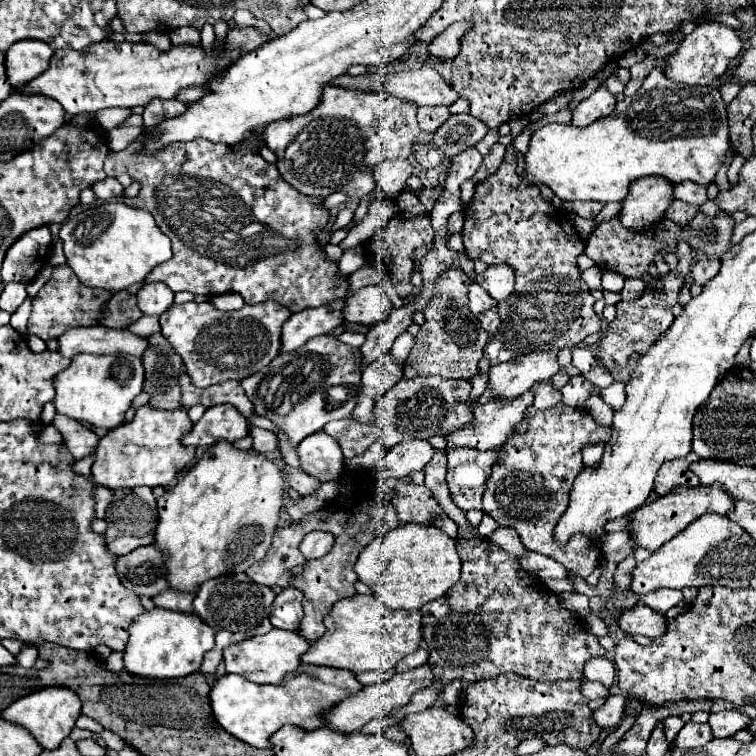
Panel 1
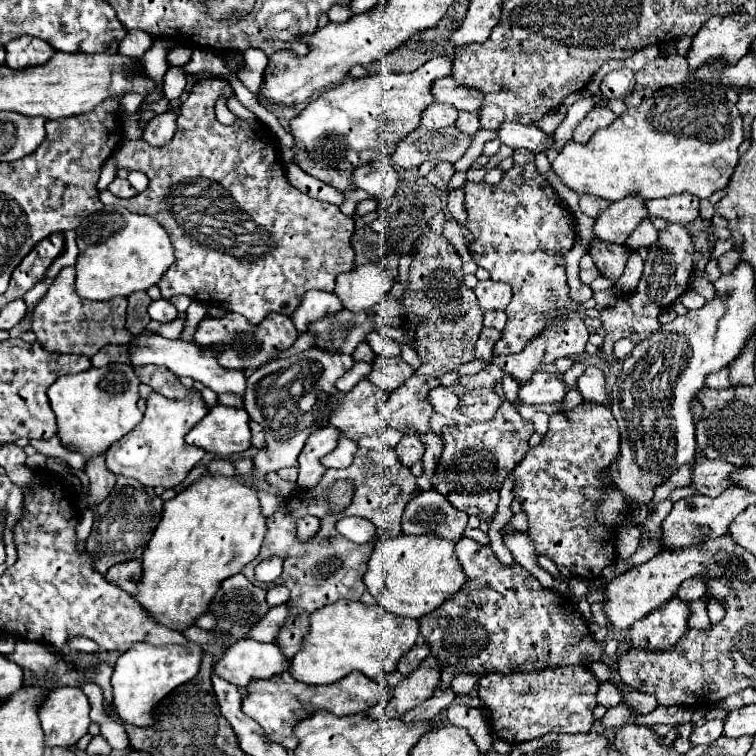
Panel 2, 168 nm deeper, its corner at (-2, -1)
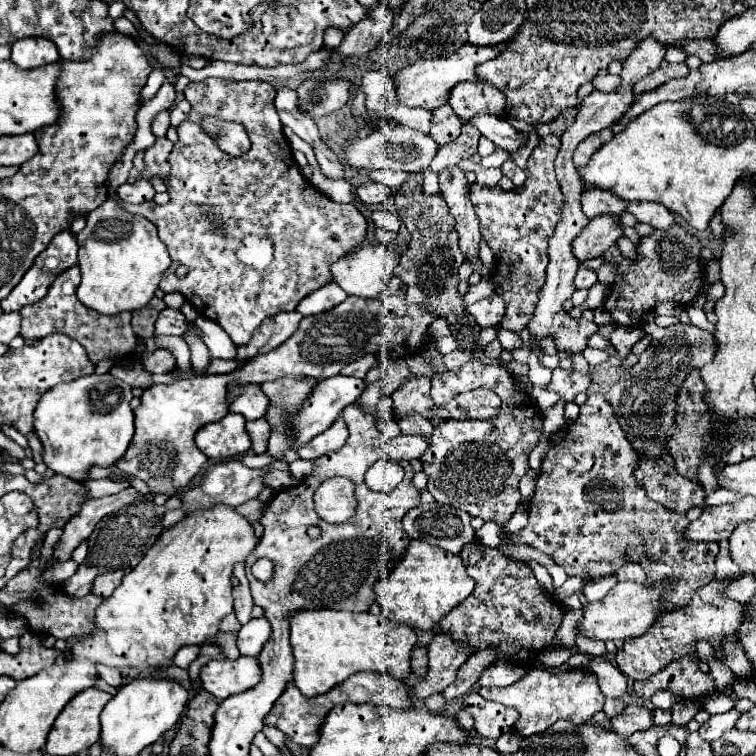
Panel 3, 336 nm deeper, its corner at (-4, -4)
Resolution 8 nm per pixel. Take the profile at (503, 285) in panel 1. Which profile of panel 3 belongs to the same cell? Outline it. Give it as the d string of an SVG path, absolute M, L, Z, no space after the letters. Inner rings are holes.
M492 292L488 298L468 306L468 314L474 316L474 320L478 322L480 328L498 326L500 320L504 318L504 310L506 310L506 302L504 302L502 294L498 294L498 292Z

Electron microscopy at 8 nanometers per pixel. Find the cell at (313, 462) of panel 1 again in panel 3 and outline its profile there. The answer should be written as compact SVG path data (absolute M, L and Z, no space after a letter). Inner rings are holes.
M338 418L328 430L324 430L316 438L312 438L308 444L304 444L298 454L302 458L320 458L324 454L330 454L330 452L336 452L338 448L342 448L346 438L348 438L346 424L342 422L342 418Z

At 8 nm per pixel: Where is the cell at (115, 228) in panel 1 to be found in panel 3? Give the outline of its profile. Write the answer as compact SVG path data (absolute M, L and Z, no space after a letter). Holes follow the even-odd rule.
M106 200L100 208L86 216L86 228L78 234L78 266L82 282L78 286L78 300L100 312L118 314L124 310L138 310L154 296L164 272L170 268L170 256L152 222L128 214L124 208Z

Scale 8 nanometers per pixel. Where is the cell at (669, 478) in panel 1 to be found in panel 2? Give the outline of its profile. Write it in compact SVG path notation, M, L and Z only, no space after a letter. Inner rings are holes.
M700 457L692 469L692 477L694 477L694 489L700 495L706 497L716 497L720 495L720 491L726 491L728 487L738 487L736 481L732 479L732 473L738 471L738 467L734 463L728 463L724 459L706 459Z

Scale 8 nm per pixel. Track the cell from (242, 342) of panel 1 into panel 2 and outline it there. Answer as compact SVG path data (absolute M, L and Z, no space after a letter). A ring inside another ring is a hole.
M226 313L222 319L206 317L198 323L194 341L200 345L214 347L218 353L218 363L226 369L240 369L240 371L252 371L264 365L268 359L276 357L280 351L294 345L298 339L298 331L290 317L284 317L280 313L270 313L260 325L250 325L242 315L238 313Z

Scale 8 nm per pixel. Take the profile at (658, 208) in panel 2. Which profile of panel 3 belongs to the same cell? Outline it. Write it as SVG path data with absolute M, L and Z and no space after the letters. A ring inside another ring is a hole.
M630 202L628 212L632 212L638 222L646 222L658 230L668 230L676 218L674 212L658 202Z

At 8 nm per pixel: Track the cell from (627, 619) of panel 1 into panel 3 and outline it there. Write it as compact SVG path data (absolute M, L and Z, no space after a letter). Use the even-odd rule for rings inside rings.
M710 582L708 586L700 588L694 594L694 602L674 610L666 610L642 636L626 638L624 646L618 650L618 656L616 656L618 668L632 680L644 680L654 672L658 672L662 666L670 664L672 660L682 658L686 654L694 654L698 640L710 640L716 648L716 656L720 658L722 656L720 640L724 636L736 638L738 626L744 616L744 604L724 598L722 592L724 592L722 584Z

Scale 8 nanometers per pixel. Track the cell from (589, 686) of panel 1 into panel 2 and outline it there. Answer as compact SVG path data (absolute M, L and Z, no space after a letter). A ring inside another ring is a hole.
M610 681L600 683L600 687L598 687L598 703L604 705L604 707L614 707L614 705L622 703L622 693L616 691L614 683L610 683Z

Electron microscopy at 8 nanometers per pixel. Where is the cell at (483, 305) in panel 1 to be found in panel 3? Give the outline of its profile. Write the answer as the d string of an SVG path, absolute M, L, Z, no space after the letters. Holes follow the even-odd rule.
M496 326L496 336L498 336L498 342L502 344L502 348L508 350L508 352L522 346L520 336L514 334L514 332L510 332L510 330L506 330L506 328L502 328L502 326Z

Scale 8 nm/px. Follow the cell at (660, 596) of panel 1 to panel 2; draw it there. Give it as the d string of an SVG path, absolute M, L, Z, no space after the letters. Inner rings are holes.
M688 579L678 589L678 597L684 601L696 601L704 593L706 593L706 581L704 579Z

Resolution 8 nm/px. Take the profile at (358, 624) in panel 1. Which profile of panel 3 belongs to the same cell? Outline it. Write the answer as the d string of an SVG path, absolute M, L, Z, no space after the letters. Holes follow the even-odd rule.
M302 610L290 618L290 644L294 652L294 684L308 698L324 694L356 672L382 672L404 680L410 674L410 652L416 632L370 612Z

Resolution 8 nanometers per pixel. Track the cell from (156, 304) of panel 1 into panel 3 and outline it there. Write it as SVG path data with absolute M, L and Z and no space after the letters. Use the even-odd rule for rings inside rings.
M162 310L156 320L156 334L170 334L170 336L182 336L188 330L188 322L180 310Z

